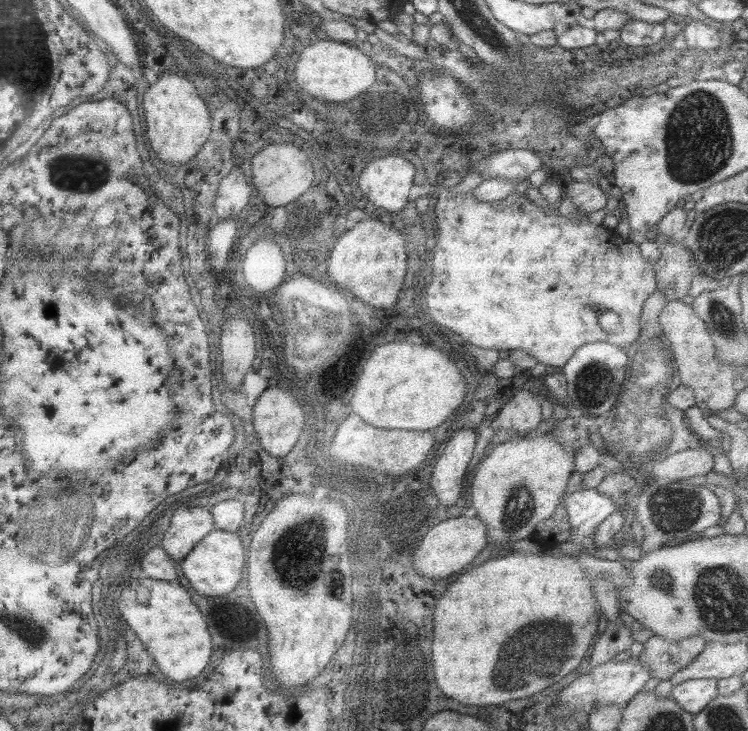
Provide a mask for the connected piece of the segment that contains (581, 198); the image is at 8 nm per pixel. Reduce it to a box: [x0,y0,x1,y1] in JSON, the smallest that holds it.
[563,181,608,215]

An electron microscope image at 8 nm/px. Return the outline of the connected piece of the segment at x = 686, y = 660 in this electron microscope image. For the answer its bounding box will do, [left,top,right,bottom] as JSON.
[635,636,706,681]

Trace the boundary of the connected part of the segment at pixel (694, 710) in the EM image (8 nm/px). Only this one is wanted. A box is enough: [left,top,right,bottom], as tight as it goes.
[669,678,716,715]

